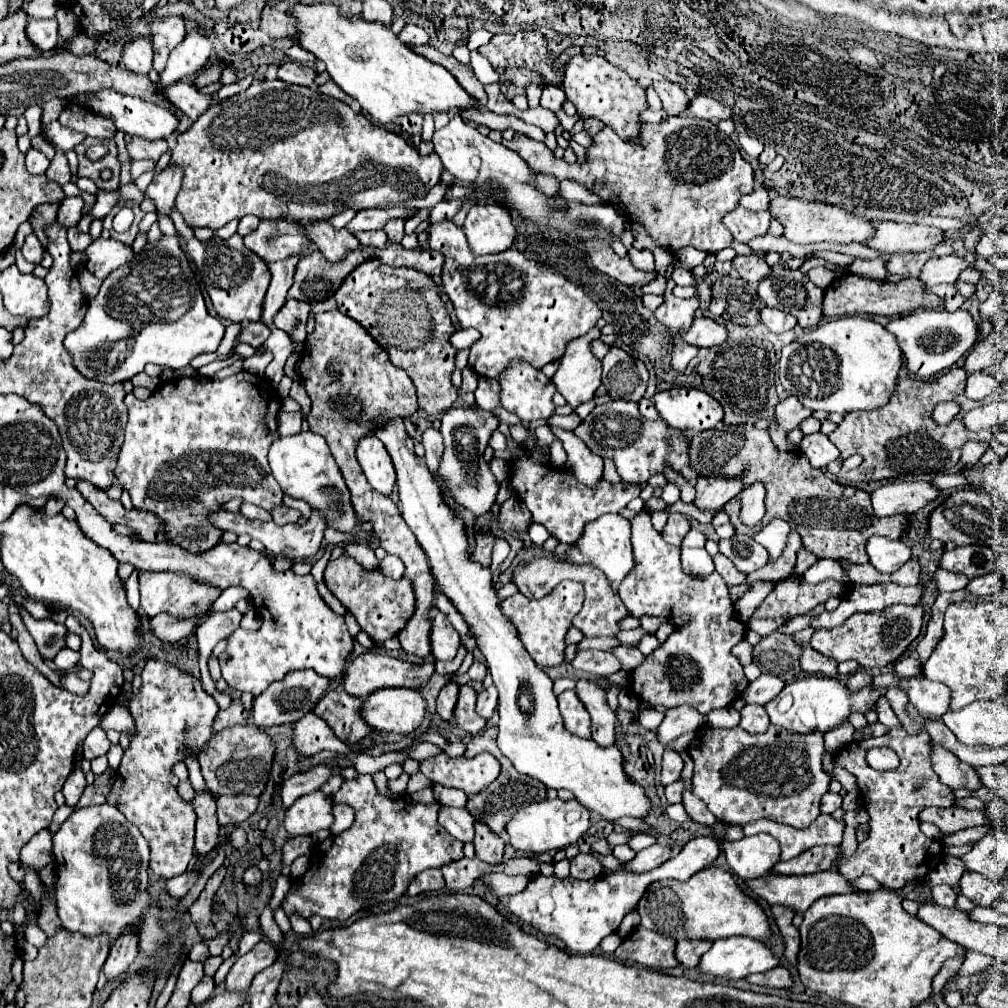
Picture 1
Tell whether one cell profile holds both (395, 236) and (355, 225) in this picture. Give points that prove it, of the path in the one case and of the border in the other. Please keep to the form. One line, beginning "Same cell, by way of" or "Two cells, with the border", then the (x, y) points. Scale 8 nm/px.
Two cells, with the border (384, 230), (384, 226), (386, 225), (387, 221), (393, 220), (394, 218), (404, 220)

